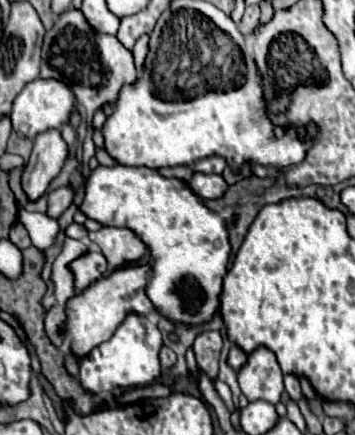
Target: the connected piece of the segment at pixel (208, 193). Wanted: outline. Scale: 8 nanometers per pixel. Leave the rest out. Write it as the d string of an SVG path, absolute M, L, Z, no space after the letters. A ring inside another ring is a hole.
M201 172L193 174L193 178L189 180L189 186L191 186L191 190L195 186L193 192L197 196L201 196L203 200L221 198L227 190L227 182L223 180L223 176L219 176L219 174L201 174Z

